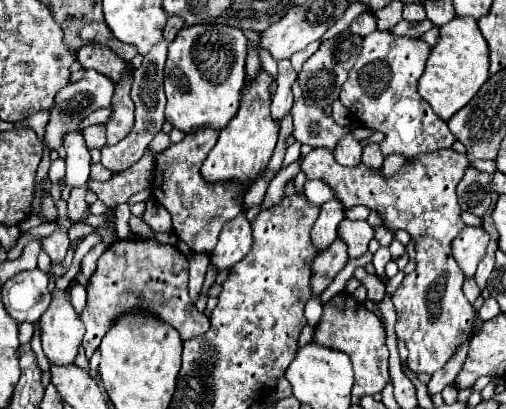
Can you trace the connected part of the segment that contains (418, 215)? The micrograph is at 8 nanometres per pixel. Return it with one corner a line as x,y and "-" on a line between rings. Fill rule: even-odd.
314,148
302,158
302,170
306,172
308,180
324,180
346,208
364,204
370,210
378,210
384,216
384,222
388,222
390,230
402,228
416,240
416,268
412,274
404,276
402,284
392,294
398,314
396,334
406,342
410,352
408,368
414,374
434,374
438,368
442,368
454,354
454,348
458,348
472,330
476,312
462,292
464,274
450,250
452,240
464,228
460,220
456,186
466,168
466,154
458,154
452,148
438,150
434,154
420,154
418,162
410,166
410,174
402,174
398,170
392,178
384,178
382,172
366,170
362,164
348,170
334,160
330,150
322,148

